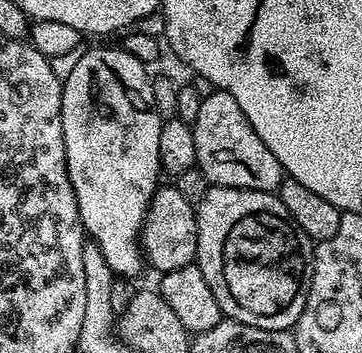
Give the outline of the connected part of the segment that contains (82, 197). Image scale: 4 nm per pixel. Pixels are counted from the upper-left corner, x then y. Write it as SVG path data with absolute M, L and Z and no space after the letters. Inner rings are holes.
M123 48L117 50L85 49L82 60L74 72L62 82L62 132L66 148L66 164L74 196L78 200L80 222L87 237L99 246L106 256L113 275L135 279L135 274L145 268L142 253L141 230L148 219L152 198L161 185L160 137L164 122L154 104L152 78L144 62L128 54Z

